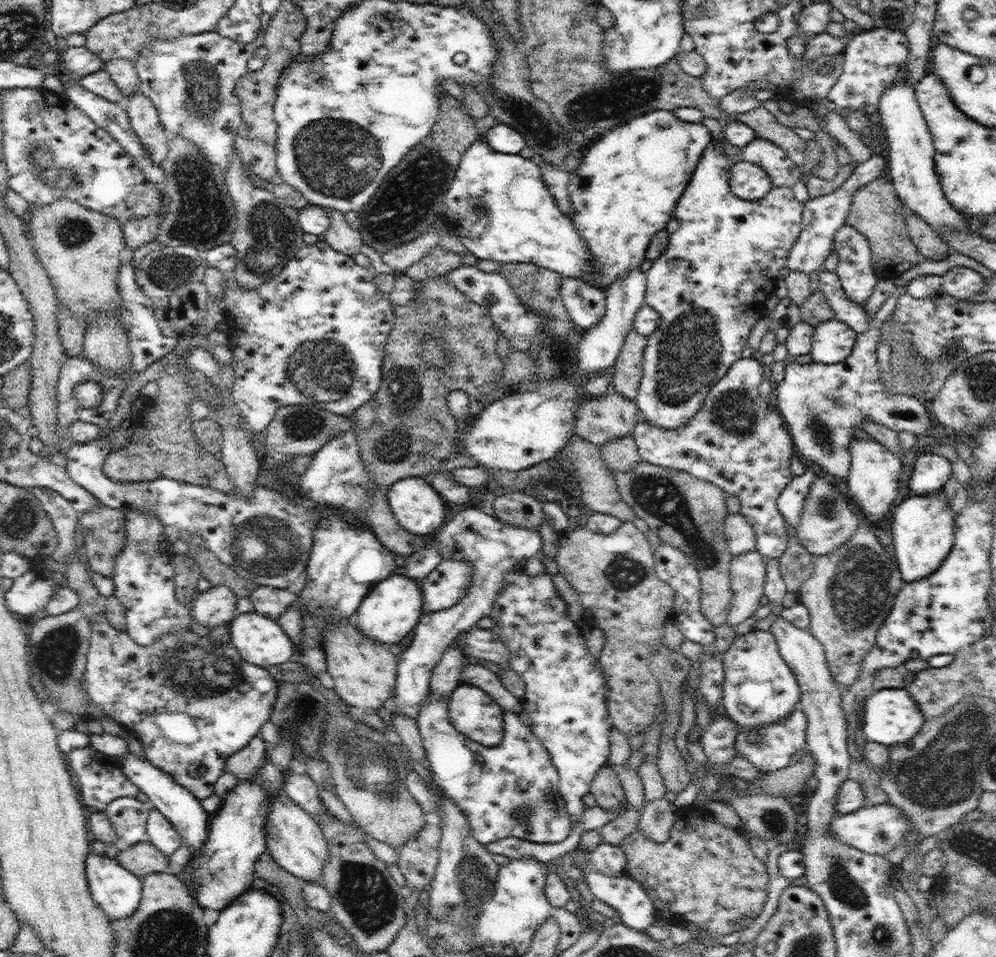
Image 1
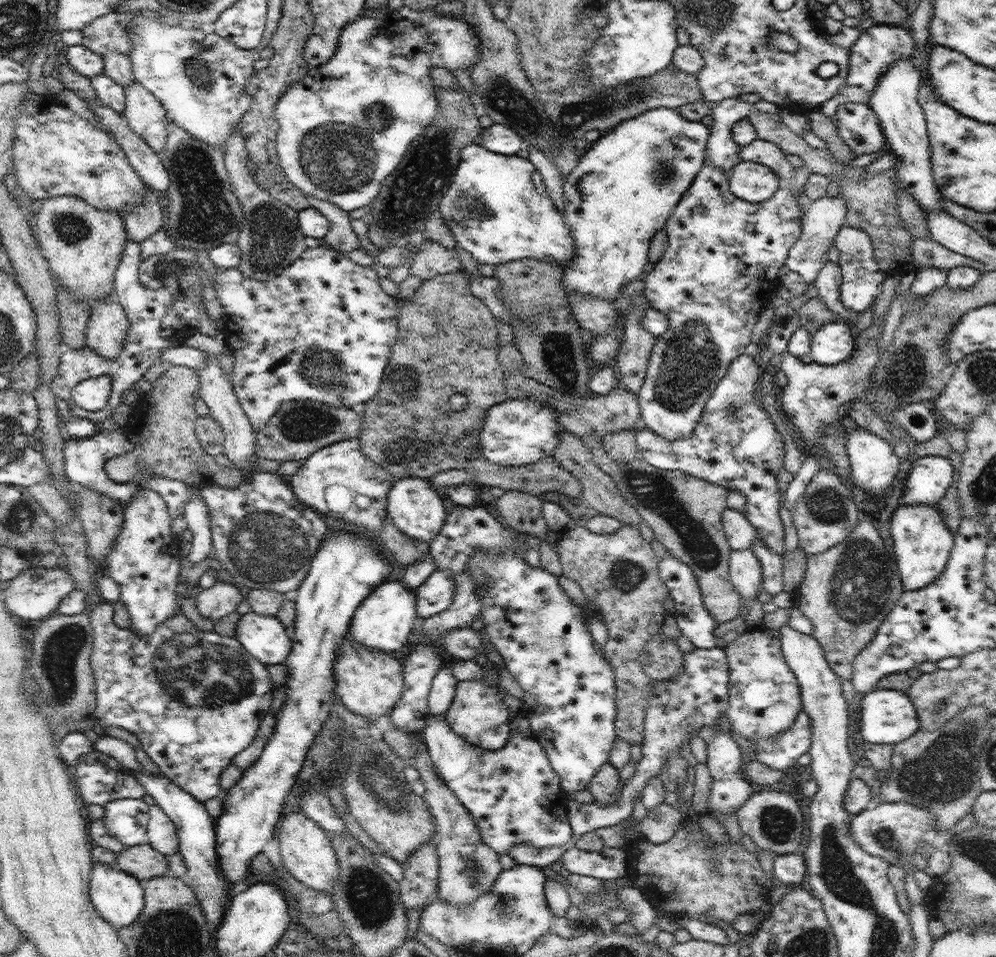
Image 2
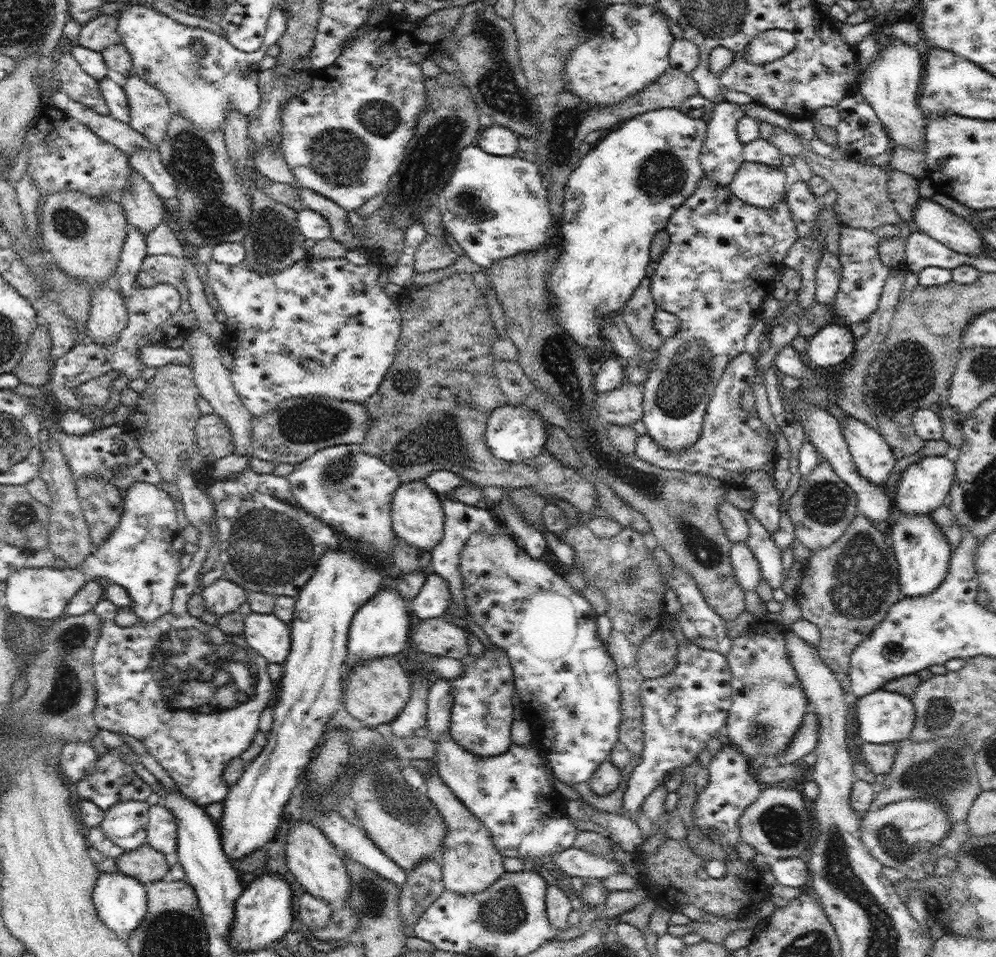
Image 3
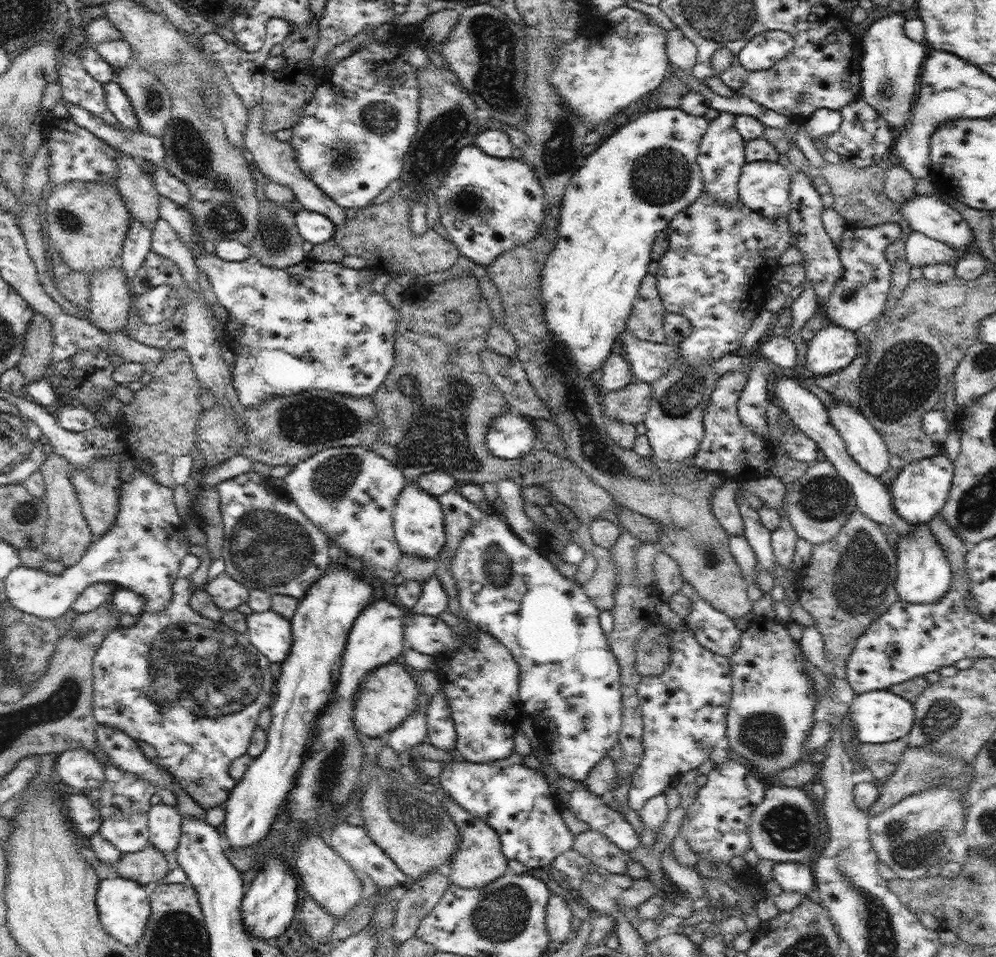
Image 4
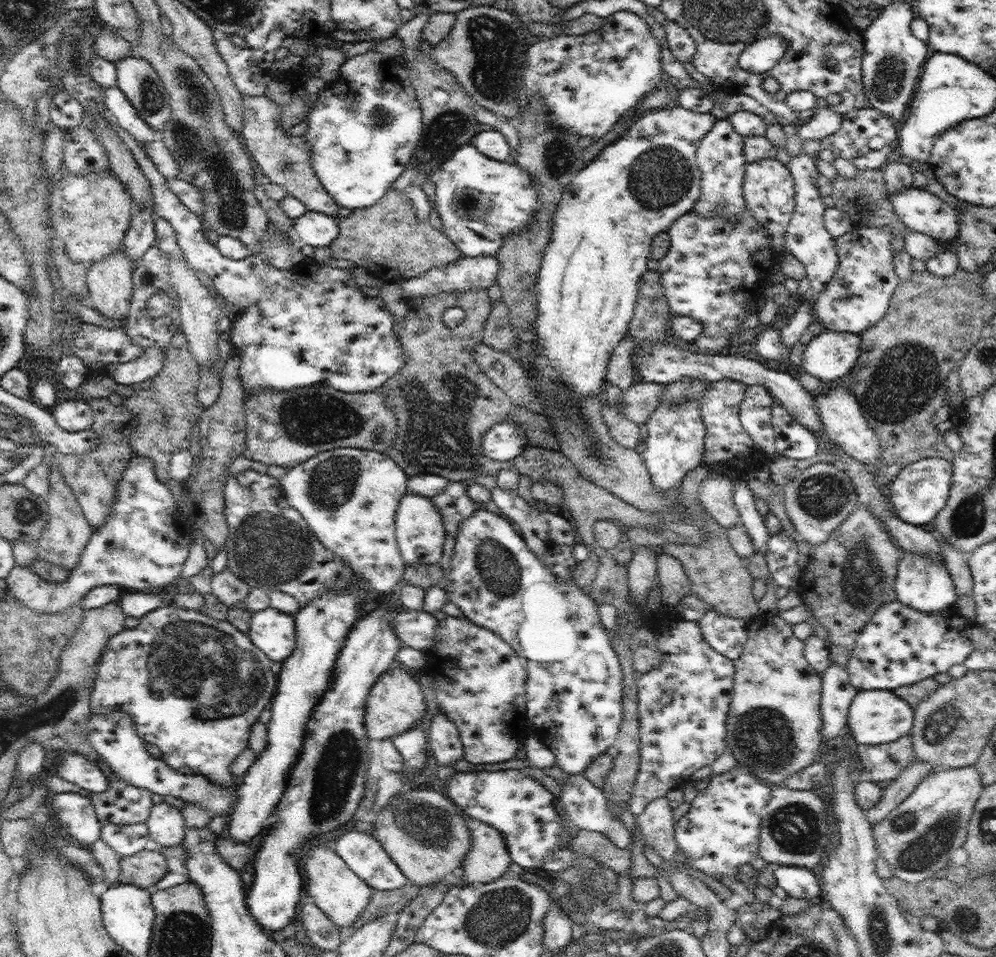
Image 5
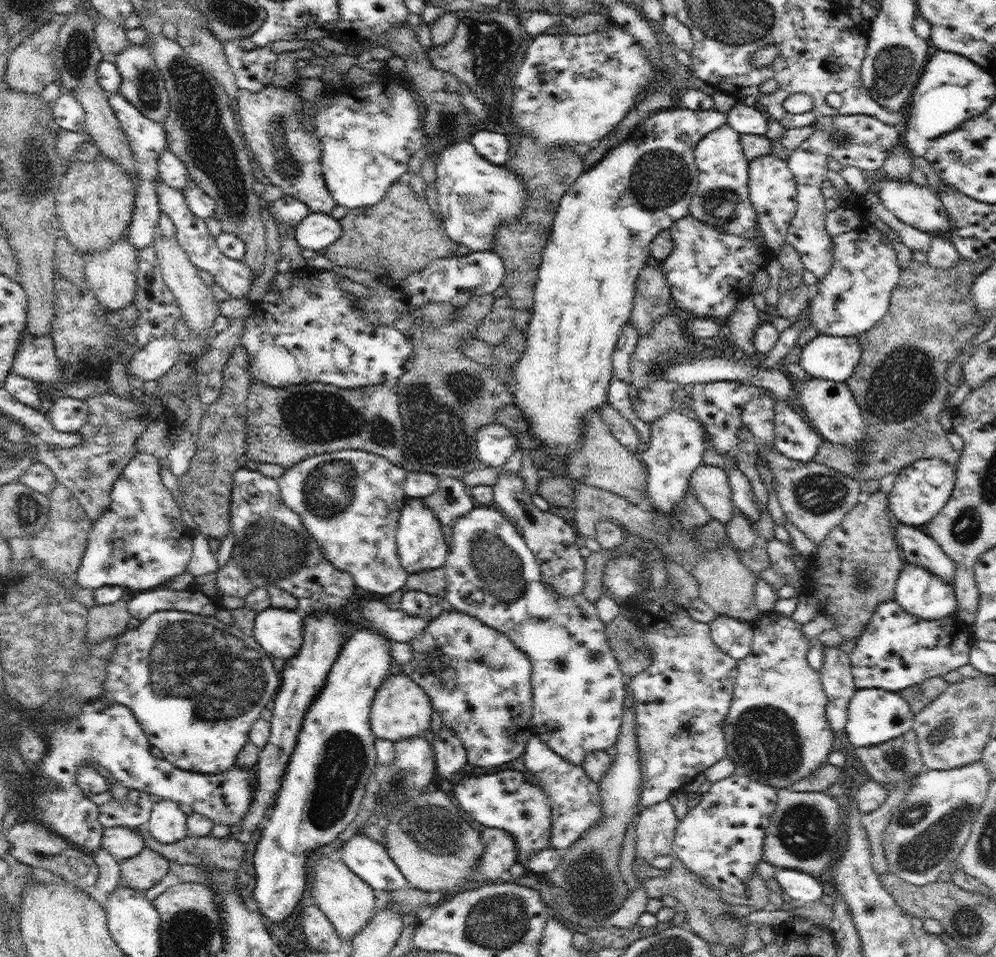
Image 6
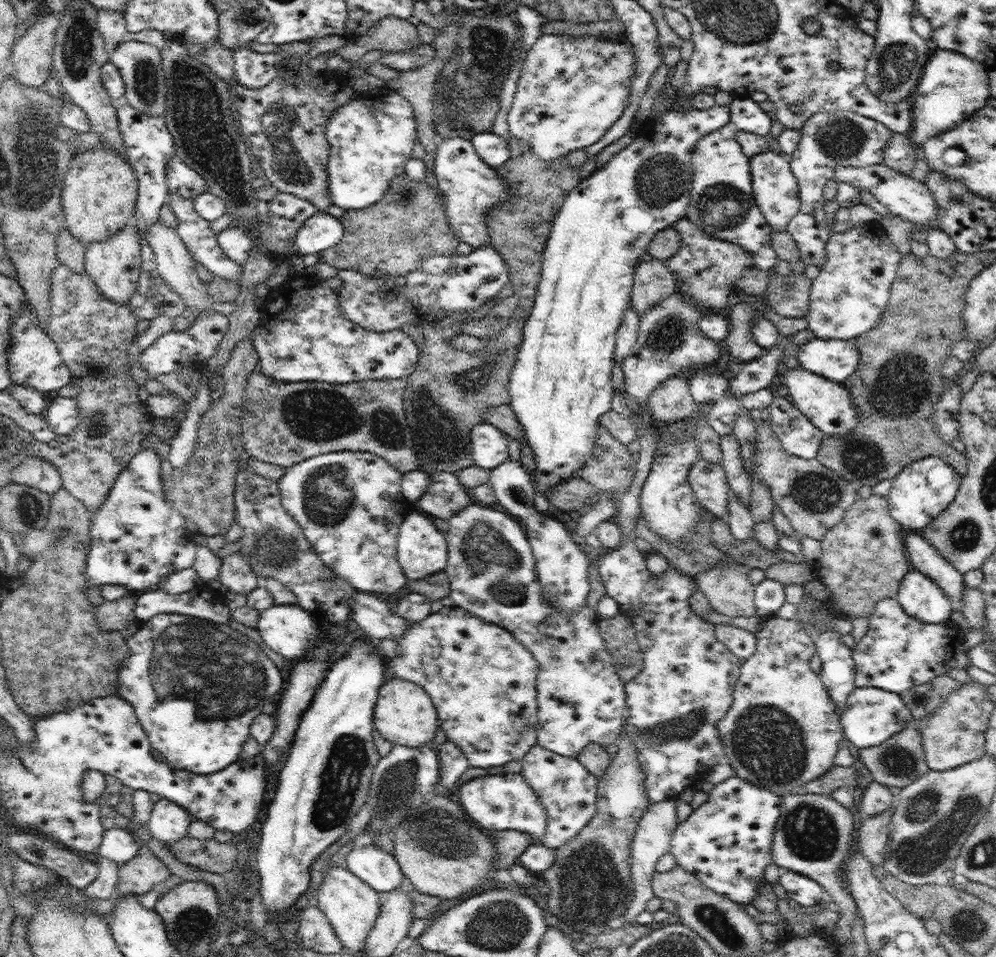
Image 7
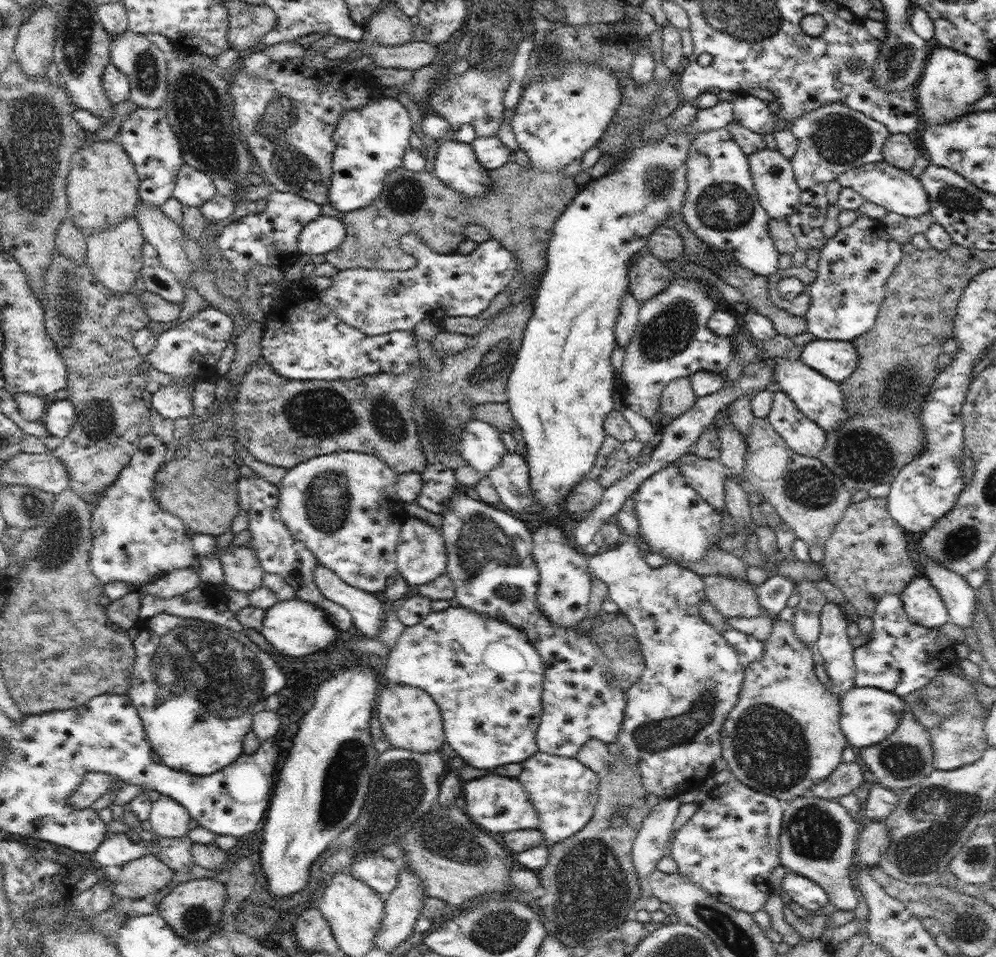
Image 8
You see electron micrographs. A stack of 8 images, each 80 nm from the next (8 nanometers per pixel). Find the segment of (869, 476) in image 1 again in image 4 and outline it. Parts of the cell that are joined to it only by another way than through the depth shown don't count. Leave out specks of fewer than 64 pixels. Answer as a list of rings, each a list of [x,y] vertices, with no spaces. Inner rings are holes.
[[[834,400],[827,410],[833,427],[861,470],[874,478],[887,472],[891,459],[887,444],[863,413],[840,400]]]

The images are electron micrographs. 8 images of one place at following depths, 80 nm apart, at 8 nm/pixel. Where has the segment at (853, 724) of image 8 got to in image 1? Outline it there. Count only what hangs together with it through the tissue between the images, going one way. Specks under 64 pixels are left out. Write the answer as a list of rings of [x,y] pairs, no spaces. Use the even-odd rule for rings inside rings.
[[[883,688],[878,691],[870,691],[864,704],[864,716],[862,718],[862,735],[890,748],[891,745],[910,740],[924,724],[924,717],[905,688]]]

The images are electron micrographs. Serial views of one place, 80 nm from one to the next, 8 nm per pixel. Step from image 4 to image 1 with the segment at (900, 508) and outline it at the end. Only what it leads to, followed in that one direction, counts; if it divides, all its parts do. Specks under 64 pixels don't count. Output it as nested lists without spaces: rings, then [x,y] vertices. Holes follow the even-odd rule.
[[[930,452],[916,458],[914,470],[909,479],[911,494],[933,494],[943,490],[950,480],[953,467],[950,460]]]

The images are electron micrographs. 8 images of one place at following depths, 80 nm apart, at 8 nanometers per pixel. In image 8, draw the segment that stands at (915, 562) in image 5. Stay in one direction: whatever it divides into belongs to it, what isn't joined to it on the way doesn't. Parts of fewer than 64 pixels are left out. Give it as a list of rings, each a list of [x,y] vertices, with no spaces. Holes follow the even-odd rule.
[[[914,577],[899,594],[906,615],[928,628],[938,628],[949,620],[948,609],[928,577]]]

